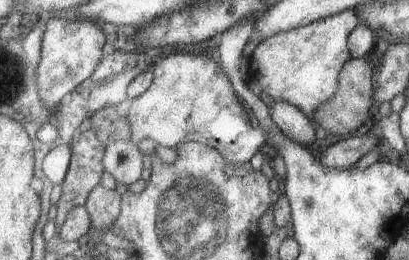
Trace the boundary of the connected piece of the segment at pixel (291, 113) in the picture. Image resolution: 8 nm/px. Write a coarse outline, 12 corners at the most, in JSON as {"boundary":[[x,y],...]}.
{"boundary":[[274,102],[275,126],[290,140],[312,145],[317,127],[297,108]]}

